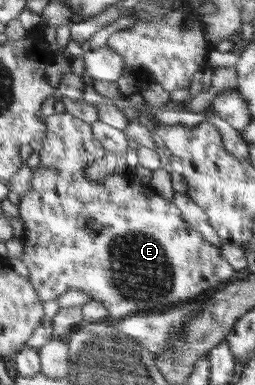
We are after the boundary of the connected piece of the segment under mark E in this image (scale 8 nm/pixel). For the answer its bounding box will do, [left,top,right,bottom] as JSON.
[18,112,234,318]

